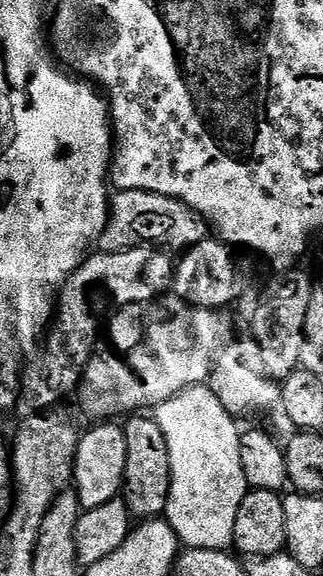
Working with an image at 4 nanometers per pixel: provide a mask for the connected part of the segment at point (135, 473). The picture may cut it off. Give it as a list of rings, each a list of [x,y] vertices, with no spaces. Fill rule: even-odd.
[[[151,414],[132,415],[126,423],[122,425],[127,439],[127,461],[123,483],[126,495],[129,494],[131,497],[126,497],[125,507],[132,517],[162,517],[170,490],[169,448],[165,446],[165,436],[161,434],[161,426],[157,426],[155,417]]]

